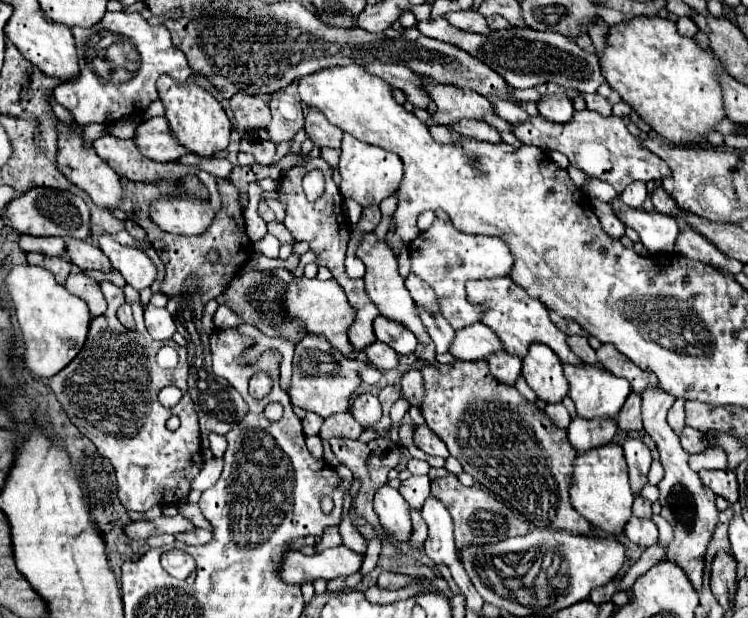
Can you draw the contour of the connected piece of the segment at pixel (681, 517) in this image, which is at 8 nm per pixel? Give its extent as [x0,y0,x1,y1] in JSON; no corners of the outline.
[642,388,718,590]

